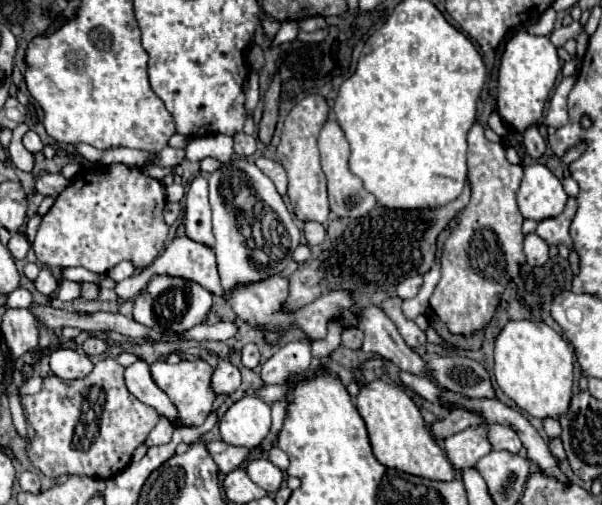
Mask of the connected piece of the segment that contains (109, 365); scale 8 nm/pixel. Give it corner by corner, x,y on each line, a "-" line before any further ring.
105,358
95,364
93,372
81,380
63,380
57,376
45,378
45,388
39,394
21,396
21,402
27,412
27,422
35,430
35,438
27,444
29,460
35,468
39,468
45,476
57,478
61,474
85,474
85,476
101,476
109,478
127,468
131,456
139,444
145,442
149,432
159,422
159,414
155,408
139,402
127,388
123,380
123,366
117,364
115,358

